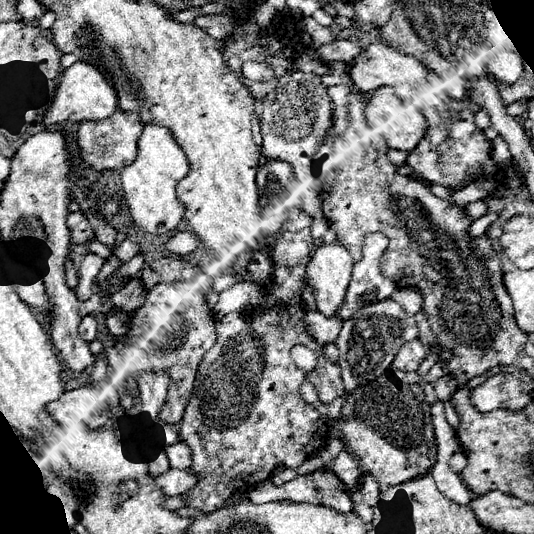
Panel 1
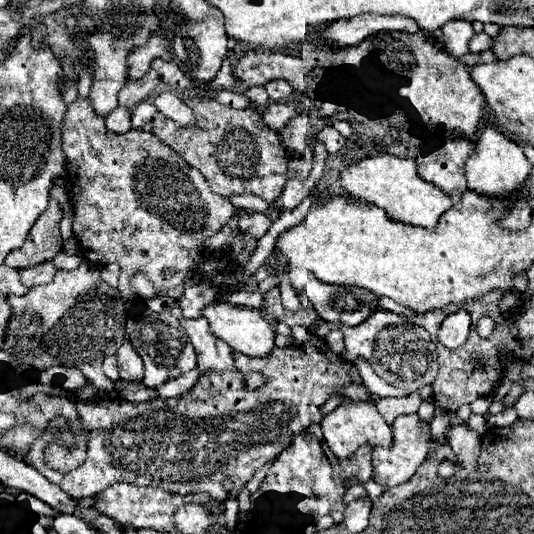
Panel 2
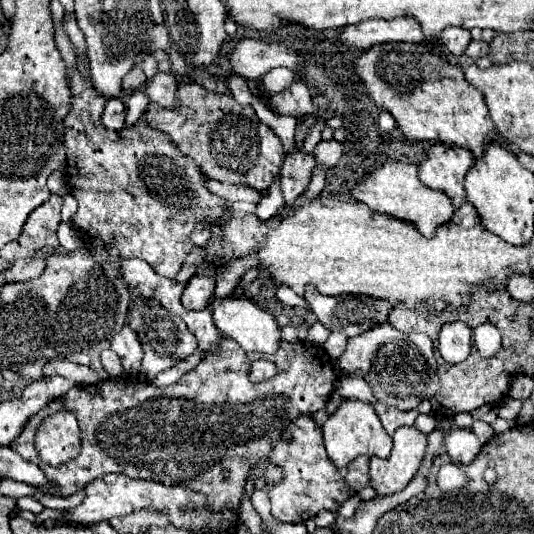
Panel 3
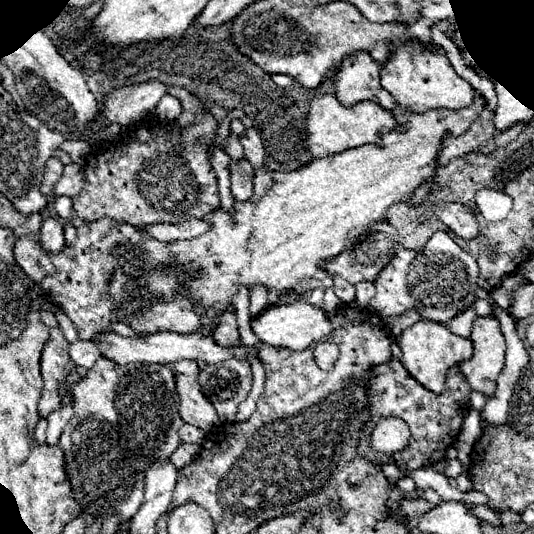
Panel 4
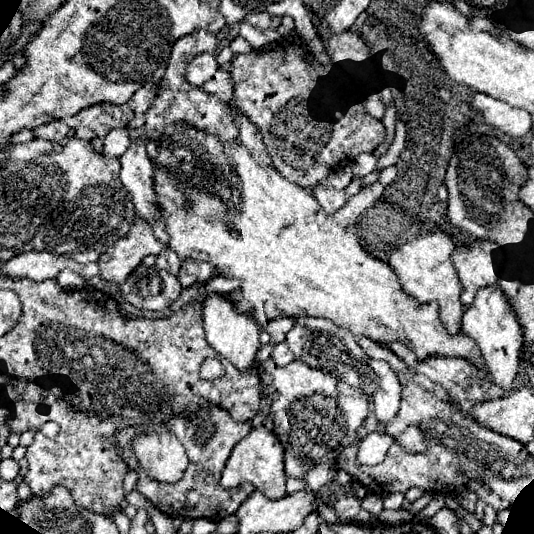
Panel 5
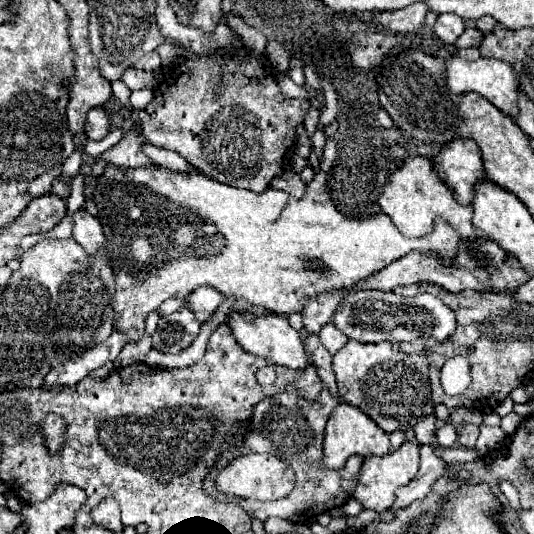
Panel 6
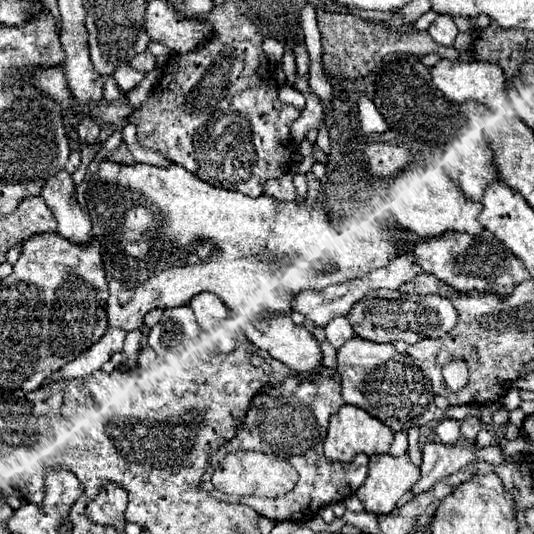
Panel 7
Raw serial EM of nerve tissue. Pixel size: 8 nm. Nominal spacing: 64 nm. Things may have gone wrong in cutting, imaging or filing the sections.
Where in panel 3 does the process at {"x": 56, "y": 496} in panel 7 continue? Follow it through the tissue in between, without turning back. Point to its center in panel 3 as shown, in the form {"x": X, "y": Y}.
{"x": 116, "y": 495}

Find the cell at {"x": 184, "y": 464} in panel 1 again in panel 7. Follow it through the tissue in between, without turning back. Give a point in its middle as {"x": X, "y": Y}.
{"x": 89, "y": 131}

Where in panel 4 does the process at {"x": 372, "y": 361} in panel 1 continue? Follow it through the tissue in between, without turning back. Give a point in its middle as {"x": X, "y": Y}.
{"x": 226, "y": 385}

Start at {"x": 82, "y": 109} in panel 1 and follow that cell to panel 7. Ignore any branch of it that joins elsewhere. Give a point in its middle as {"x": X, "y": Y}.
{"x": 505, "y": 214}

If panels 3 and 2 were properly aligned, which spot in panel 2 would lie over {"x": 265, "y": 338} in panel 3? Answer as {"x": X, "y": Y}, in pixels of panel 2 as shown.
{"x": 266, "y": 347}

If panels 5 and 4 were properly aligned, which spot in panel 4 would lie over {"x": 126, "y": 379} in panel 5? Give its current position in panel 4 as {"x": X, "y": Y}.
{"x": 301, "y": 440}

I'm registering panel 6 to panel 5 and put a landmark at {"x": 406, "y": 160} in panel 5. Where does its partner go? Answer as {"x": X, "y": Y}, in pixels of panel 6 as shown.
{"x": 338, "y": 111}

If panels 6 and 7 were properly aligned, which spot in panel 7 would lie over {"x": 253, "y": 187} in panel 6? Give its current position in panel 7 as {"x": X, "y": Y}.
{"x": 248, "y": 190}

